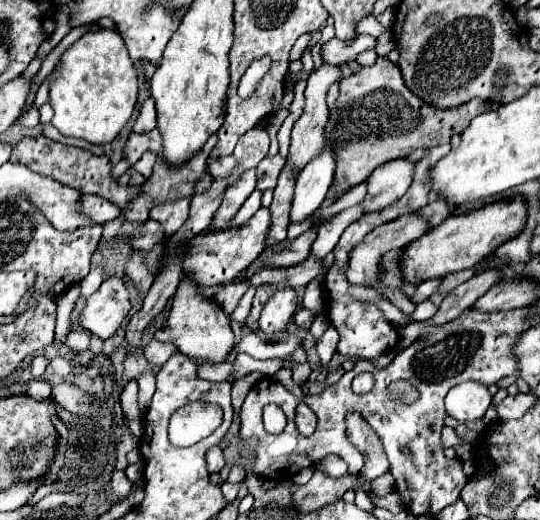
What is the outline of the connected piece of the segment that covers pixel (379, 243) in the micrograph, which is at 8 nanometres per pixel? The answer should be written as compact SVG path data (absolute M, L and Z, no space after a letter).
M404 214L392 222L386 222L382 226L378 226L376 230L372 230L370 234L366 234L366 238L362 242L358 242L350 254L348 260L348 270L346 270L346 278L350 284L362 284L362 286L372 286L372 288L380 288L376 274L378 272L378 264L382 254L390 252L390 250L400 250L404 246L408 246L410 242L414 242L416 238L420 238L422 234L428 232L428 222L424 218L420 218L418 214Z

